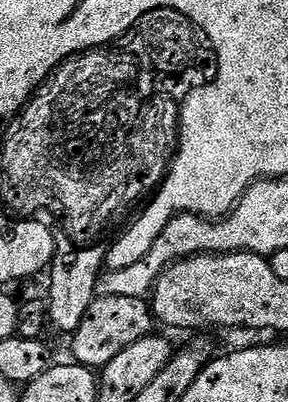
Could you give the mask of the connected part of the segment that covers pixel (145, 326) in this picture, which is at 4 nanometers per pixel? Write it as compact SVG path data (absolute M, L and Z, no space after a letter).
M98 296L93 305L87 310L83 322L71 333L73 340L72 359L84 368L100 370L135 342L150 335L154 331L155 317L148 299L139 298L111 298Z

